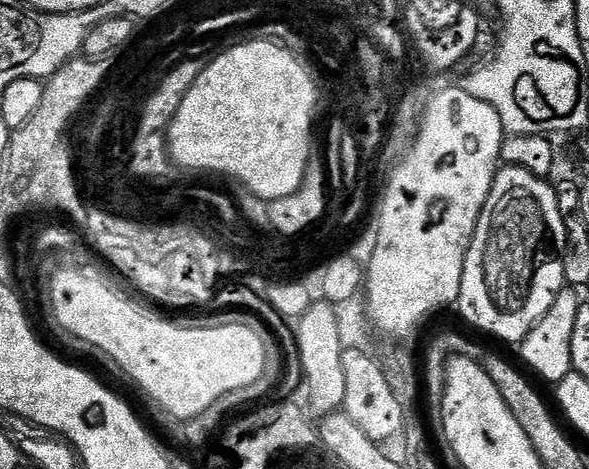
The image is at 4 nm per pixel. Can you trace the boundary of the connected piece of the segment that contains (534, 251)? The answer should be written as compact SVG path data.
M500 166L463 266L457 308L464 321L515 345L522 344L565 289L563 250L567 248L567 230L554 186L547 182L529 169Z

